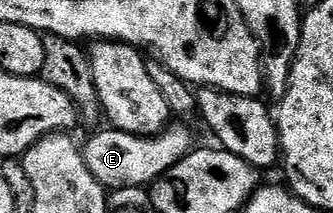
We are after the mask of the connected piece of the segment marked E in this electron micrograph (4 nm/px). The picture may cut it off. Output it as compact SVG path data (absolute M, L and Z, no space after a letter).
M175 123L164 128L158 136L134 136L128 132L114 130L97 133L88 144L82 145L85 166L89 166L89 174L97 178L97 182L104 190L141 188L154 184L193 150L191 132L183 125L186 123Z

